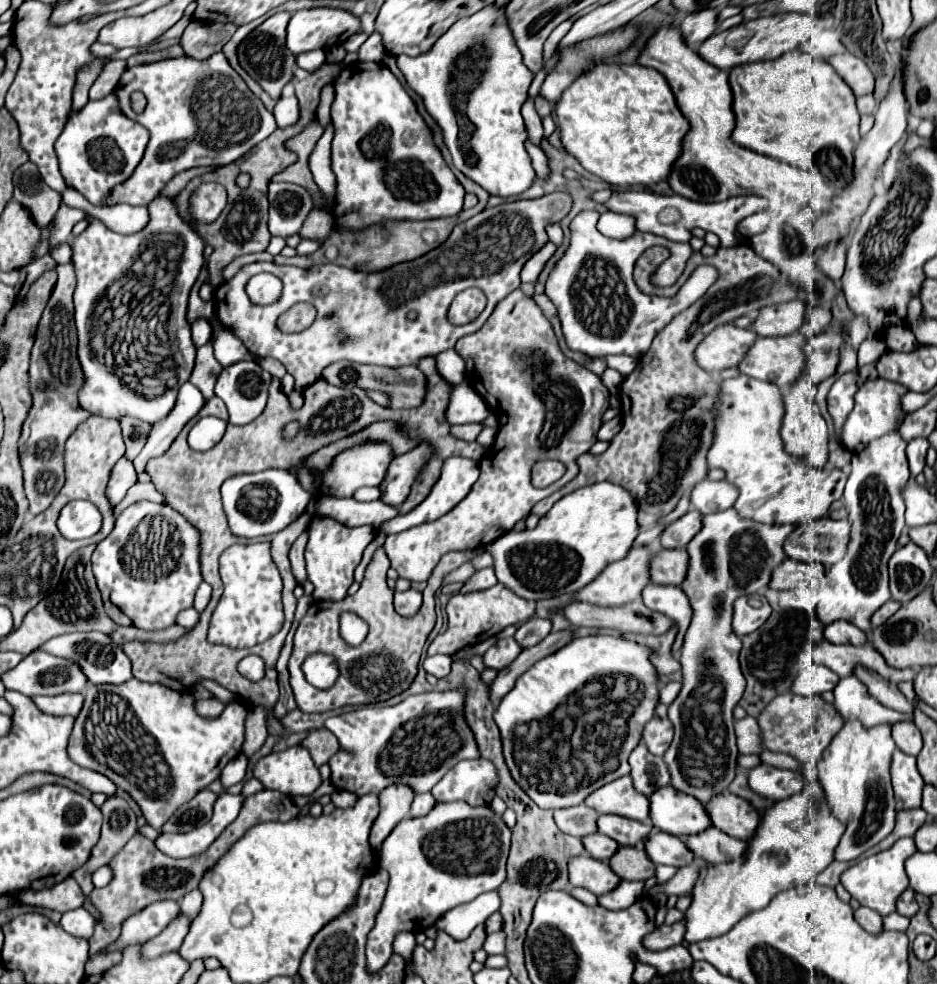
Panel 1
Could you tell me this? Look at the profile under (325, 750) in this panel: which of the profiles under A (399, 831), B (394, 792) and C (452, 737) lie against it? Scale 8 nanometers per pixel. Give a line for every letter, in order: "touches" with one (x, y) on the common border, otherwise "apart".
A: apart
B: apart
C: touches (336, 739)

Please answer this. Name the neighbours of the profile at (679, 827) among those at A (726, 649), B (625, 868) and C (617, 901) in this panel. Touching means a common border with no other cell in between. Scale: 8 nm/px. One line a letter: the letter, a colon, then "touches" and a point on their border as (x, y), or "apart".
A: touches (686, 793)
B: apart
C: apart

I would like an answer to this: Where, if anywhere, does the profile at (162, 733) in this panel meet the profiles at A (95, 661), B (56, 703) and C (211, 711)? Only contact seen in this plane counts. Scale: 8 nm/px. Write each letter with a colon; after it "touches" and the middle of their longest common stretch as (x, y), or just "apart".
A: touches (110, 683)
B: touches (82, 705)
C: touches (204, 716)

